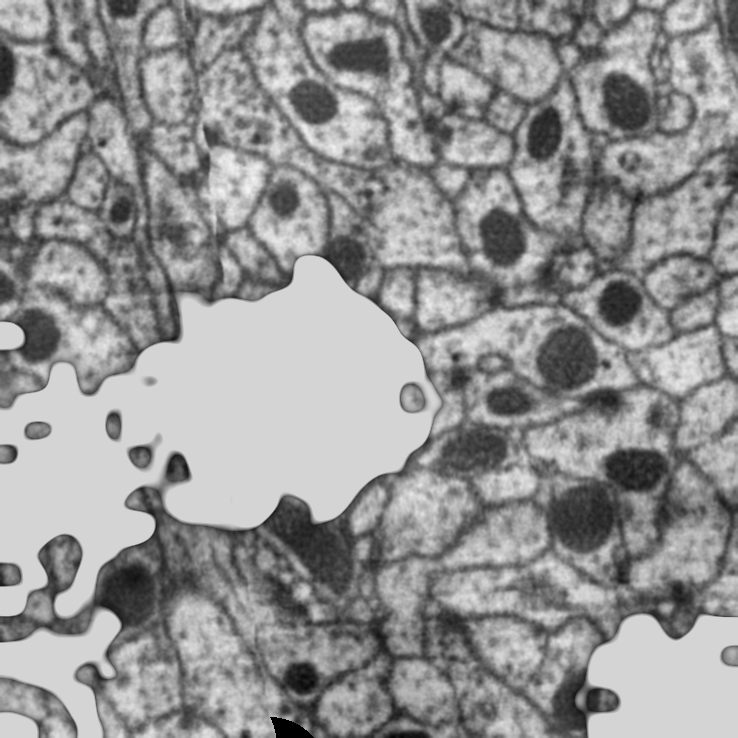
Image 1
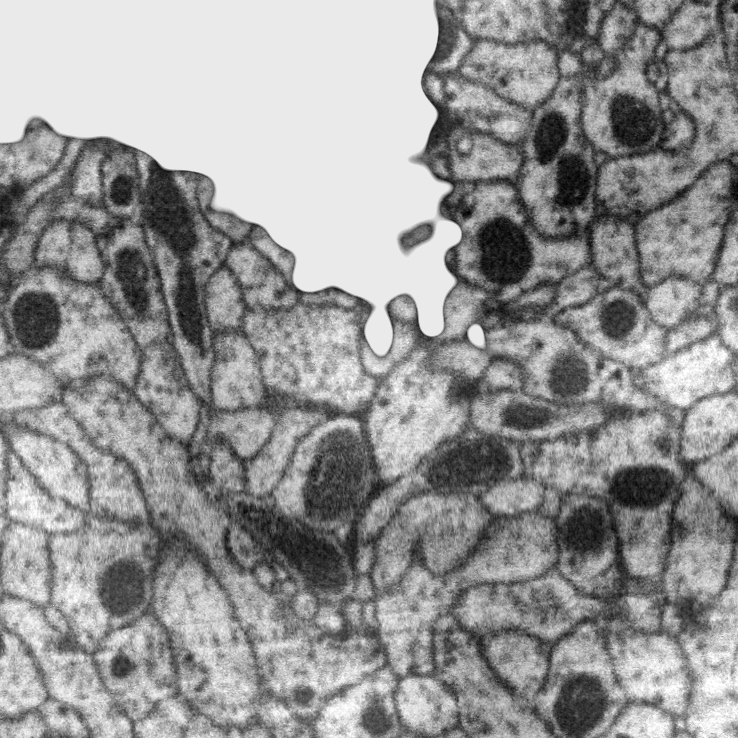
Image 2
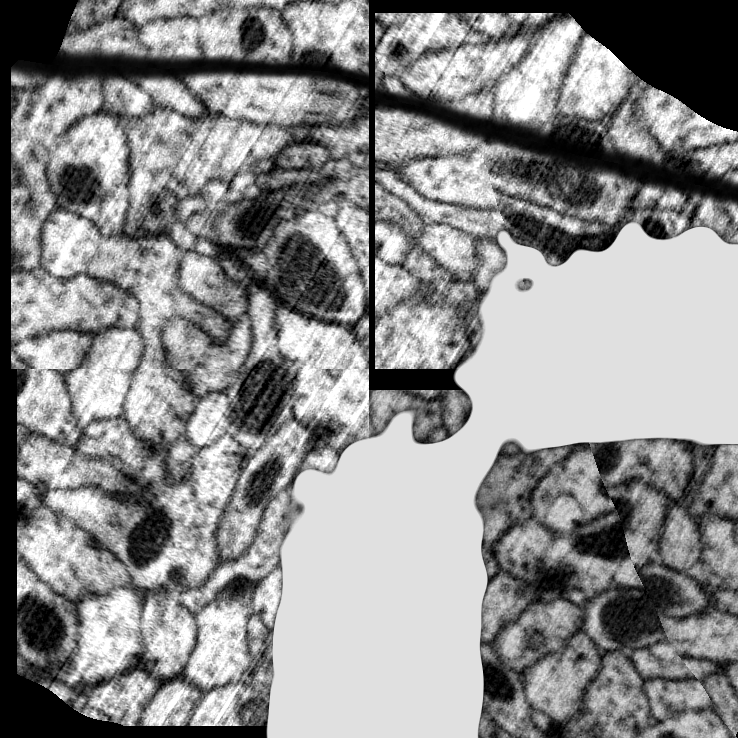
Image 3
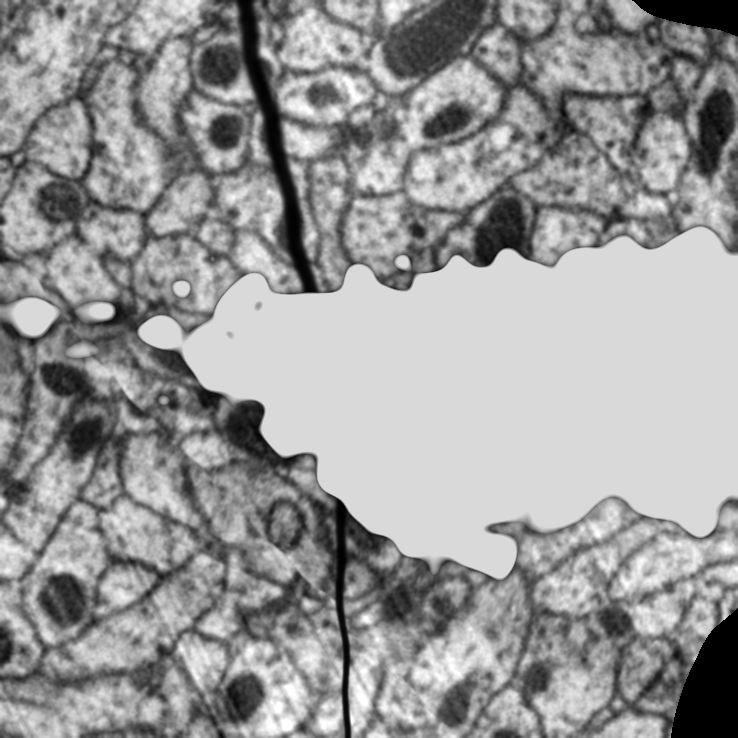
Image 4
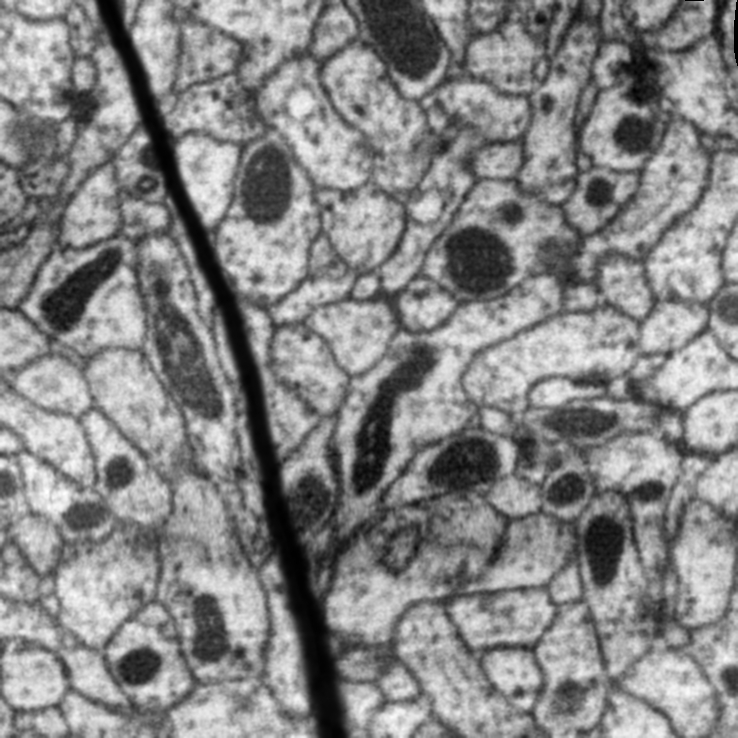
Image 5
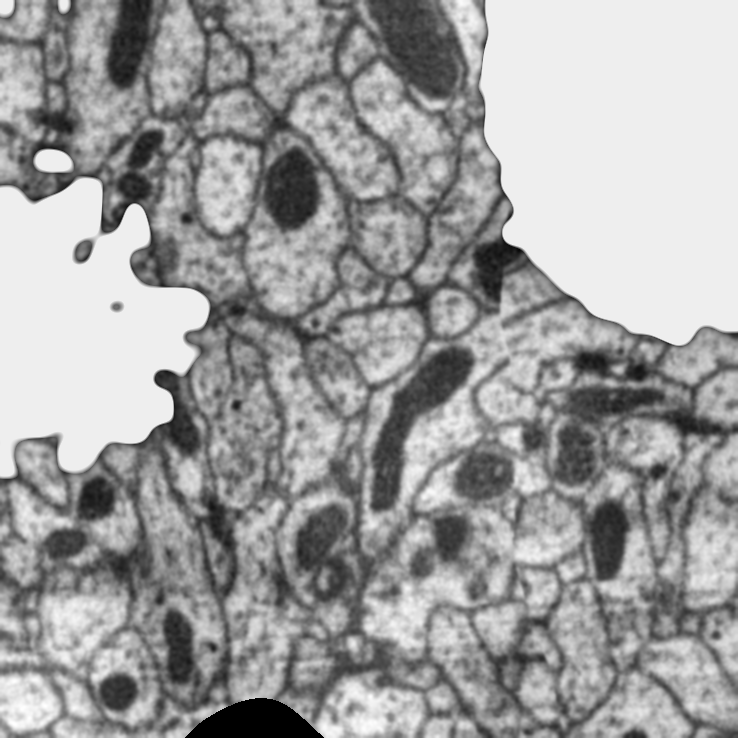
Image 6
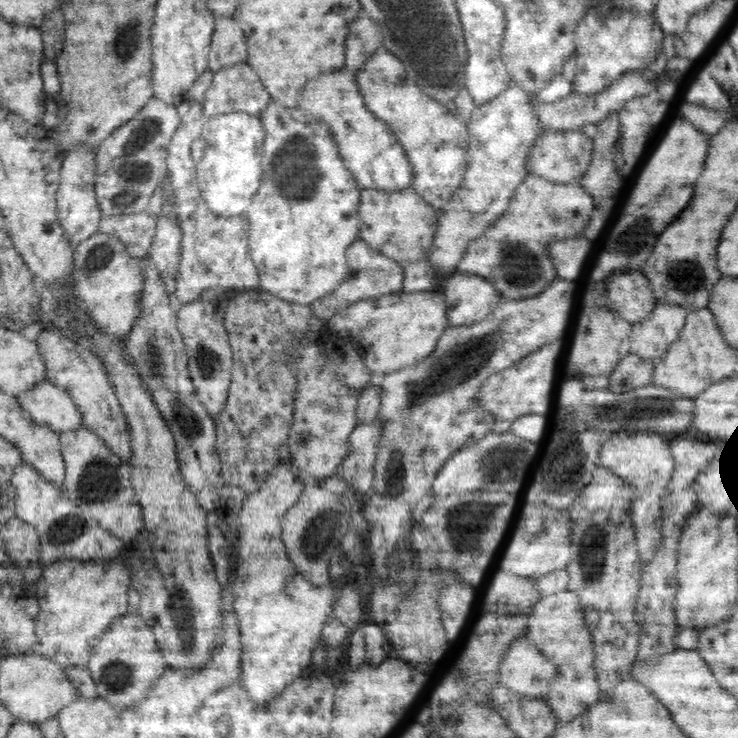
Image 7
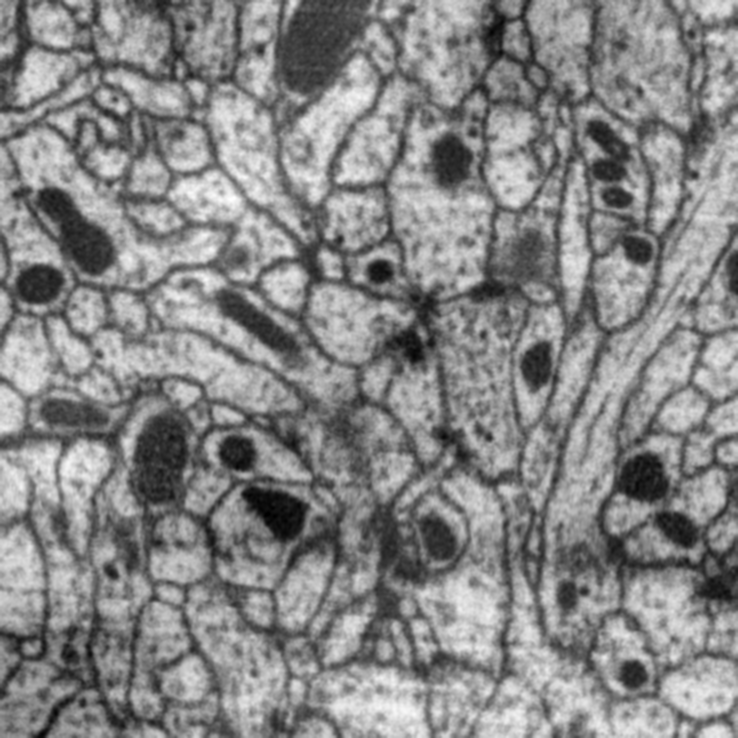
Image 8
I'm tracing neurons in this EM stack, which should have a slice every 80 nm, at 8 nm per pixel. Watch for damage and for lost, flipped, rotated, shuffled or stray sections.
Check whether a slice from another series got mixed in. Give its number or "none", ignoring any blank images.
none

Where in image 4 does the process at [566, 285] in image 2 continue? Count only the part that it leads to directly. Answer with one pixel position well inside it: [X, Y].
[214, 234]

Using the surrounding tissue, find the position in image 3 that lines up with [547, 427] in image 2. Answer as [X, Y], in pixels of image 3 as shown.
[252, 481]

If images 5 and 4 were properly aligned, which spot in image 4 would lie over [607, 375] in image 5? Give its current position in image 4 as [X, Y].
[157, 304]

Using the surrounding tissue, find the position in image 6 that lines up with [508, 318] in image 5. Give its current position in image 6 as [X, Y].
[524, 294]

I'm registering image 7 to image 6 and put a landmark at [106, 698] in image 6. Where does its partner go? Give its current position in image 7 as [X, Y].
[110, 683]

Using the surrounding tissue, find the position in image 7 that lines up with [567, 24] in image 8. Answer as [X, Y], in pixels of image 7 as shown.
[175, 26]

